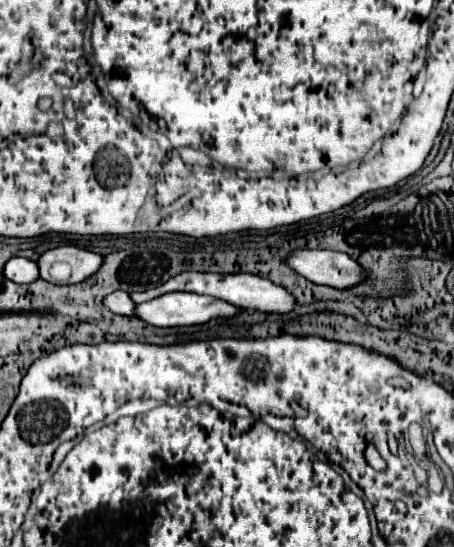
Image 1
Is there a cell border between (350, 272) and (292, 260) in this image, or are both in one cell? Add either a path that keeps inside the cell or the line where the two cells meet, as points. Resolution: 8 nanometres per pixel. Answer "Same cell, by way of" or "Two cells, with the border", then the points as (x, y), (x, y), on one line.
Same cell, by way of (342, 279)

